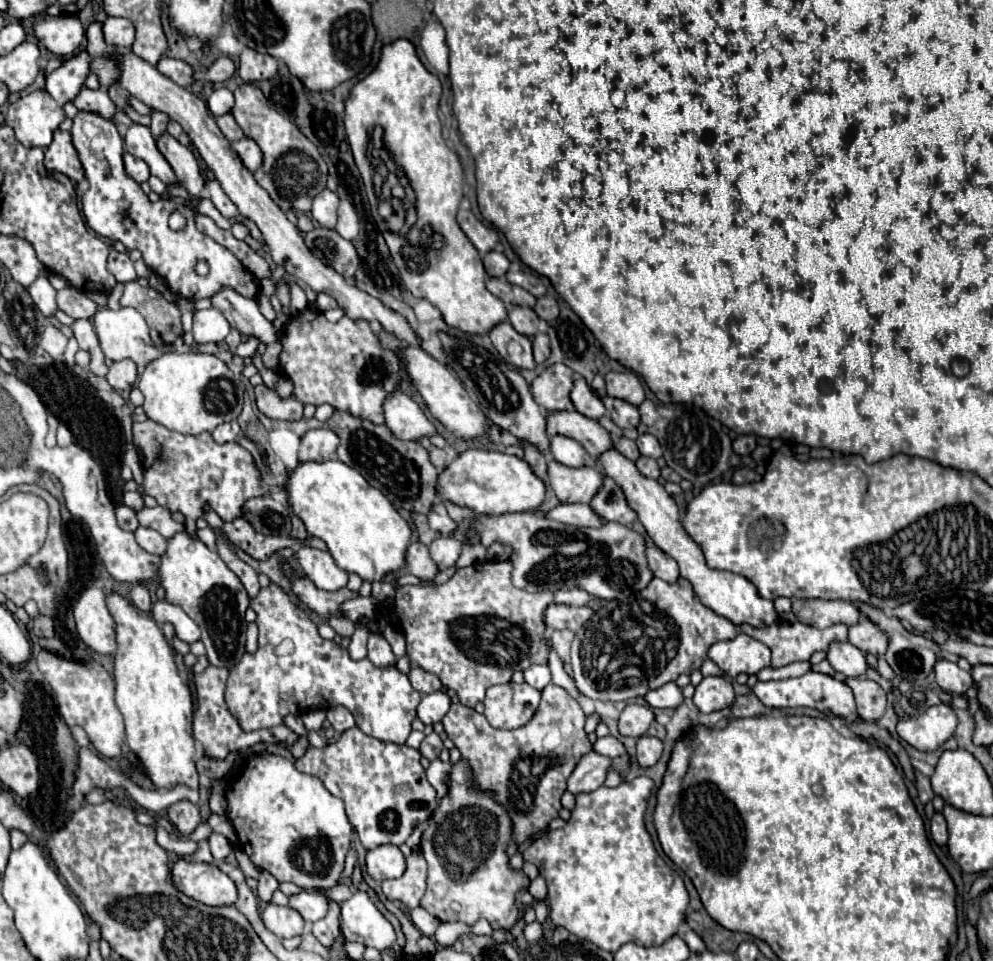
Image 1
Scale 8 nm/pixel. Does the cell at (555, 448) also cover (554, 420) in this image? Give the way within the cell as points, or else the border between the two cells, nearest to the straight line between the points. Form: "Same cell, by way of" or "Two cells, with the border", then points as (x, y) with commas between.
Two cells, with the border (549, 437), (555, 435), (568, 436), (568, 438), (572, 438), (572, 440), (582, 444), (586, 452), (595, 457)

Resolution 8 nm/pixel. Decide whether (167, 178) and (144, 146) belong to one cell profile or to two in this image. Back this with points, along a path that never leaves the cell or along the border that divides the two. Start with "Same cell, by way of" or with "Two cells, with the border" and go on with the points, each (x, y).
Same cell, by way of (155, 161)

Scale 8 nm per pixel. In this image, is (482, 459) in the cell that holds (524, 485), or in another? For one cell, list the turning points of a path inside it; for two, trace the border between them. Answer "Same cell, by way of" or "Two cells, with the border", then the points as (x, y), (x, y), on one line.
Same cell, by way of (501, 479)

